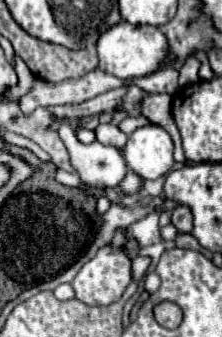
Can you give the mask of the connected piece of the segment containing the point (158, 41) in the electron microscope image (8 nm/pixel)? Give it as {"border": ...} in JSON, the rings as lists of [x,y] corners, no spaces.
{"border":[[[126,20],[104,32],[96,44],[100,70],[118,78],[138,78],[160,70],[168,60],[168,38],[156,26],[132,26]]]}

